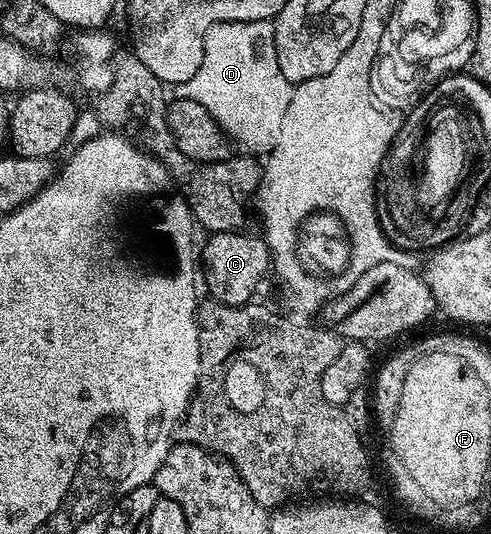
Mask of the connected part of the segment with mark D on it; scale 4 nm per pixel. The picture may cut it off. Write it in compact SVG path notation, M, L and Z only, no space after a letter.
M272 20L215 24L204 36L202 66L198 66L198 74L178 88L183 99L204 106L229 141L248 154L272 151L282 131L286 106L290 106L294 85L282 70L278 70L275 33Z

